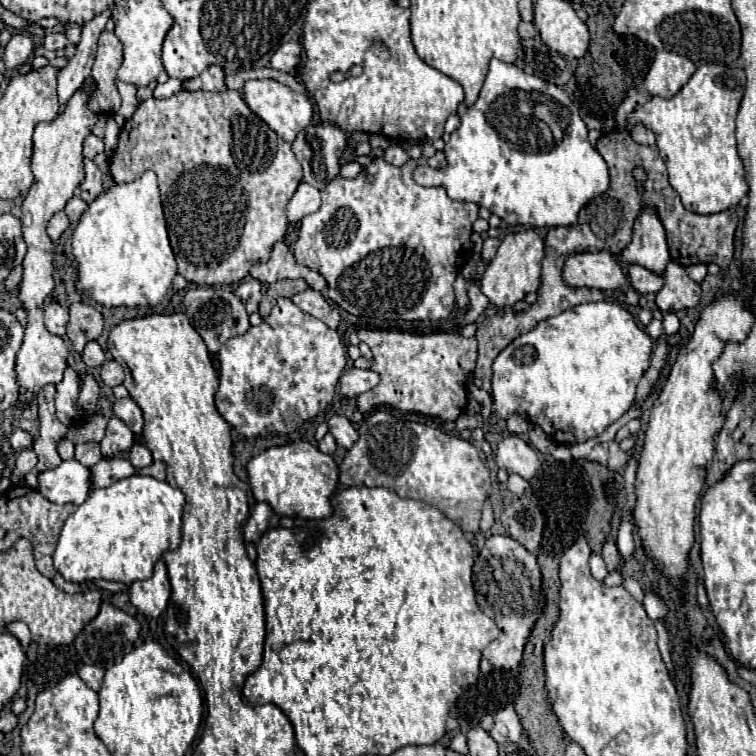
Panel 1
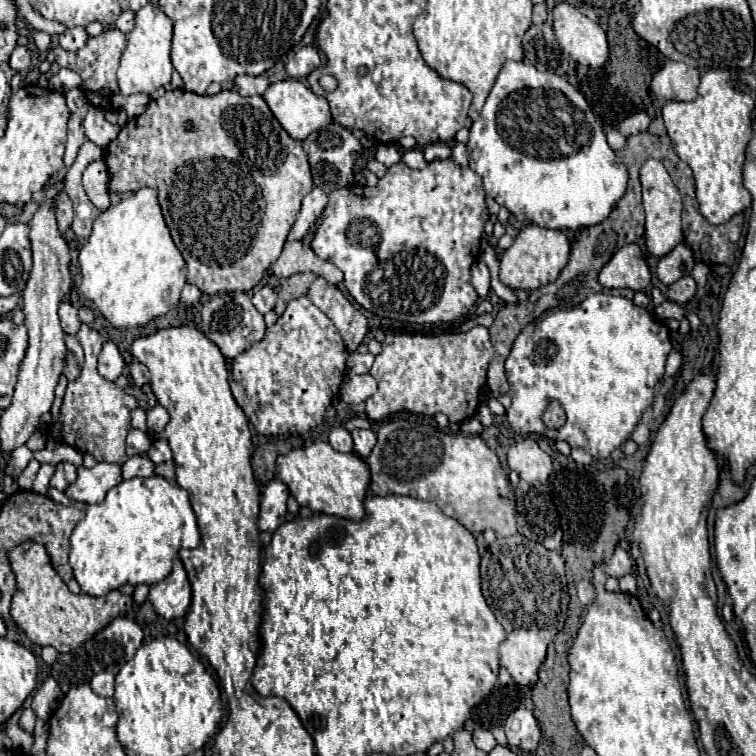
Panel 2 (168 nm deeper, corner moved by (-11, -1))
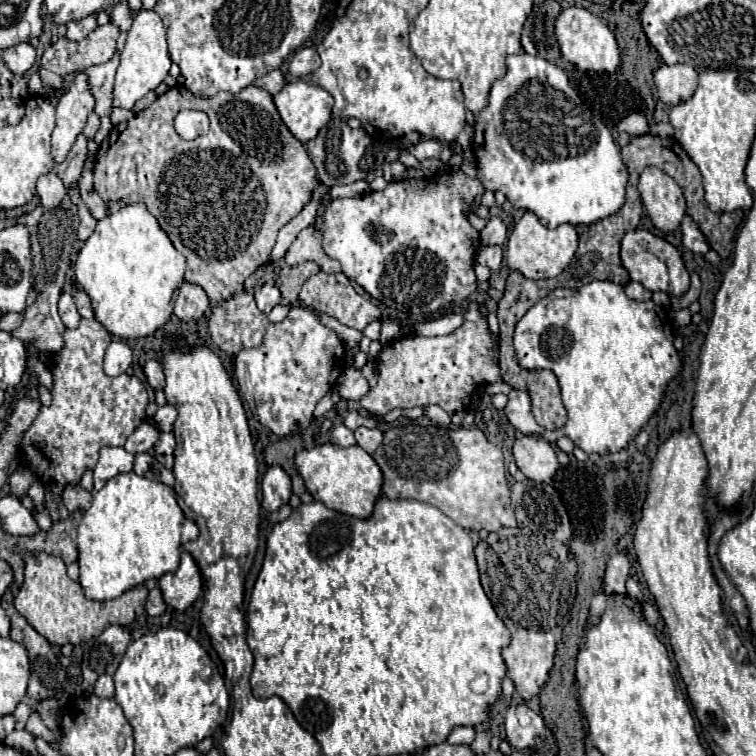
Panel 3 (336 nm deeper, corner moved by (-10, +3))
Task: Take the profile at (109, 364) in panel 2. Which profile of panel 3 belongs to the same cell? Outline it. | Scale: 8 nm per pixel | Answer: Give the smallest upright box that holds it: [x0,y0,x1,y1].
[104,339,132,377]

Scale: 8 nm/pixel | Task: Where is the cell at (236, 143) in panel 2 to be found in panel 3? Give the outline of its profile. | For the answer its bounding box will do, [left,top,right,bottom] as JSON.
[94,85,318,303]

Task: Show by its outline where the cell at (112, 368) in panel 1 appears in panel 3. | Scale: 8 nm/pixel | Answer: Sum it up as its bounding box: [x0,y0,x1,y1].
[144,361,164,389]

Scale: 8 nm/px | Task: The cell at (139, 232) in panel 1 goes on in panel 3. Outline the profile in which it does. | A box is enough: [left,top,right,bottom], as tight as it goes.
[74,203,184,339]

